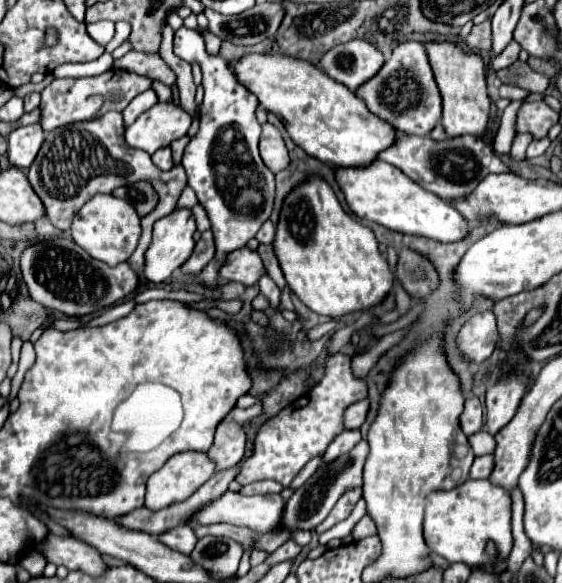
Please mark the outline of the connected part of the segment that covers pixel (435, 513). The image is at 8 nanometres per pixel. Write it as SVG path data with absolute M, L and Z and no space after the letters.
M468 478L454 490L436 490L426 496L424 542L432 552L446 558L450 564L466 562L468 566L480 566L490 562L484 550L486 542L494 540L502 548L502 560L506 560L512 548L510 504L510 494L488 480Z

